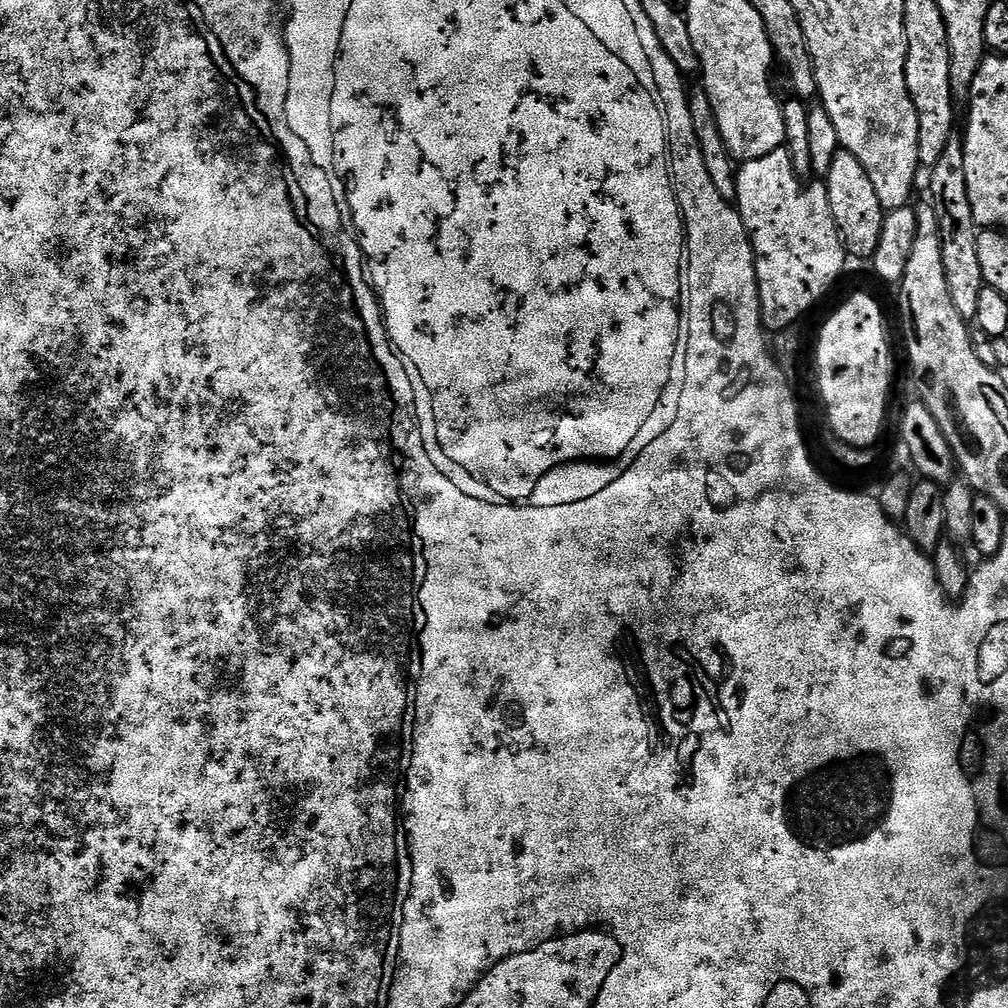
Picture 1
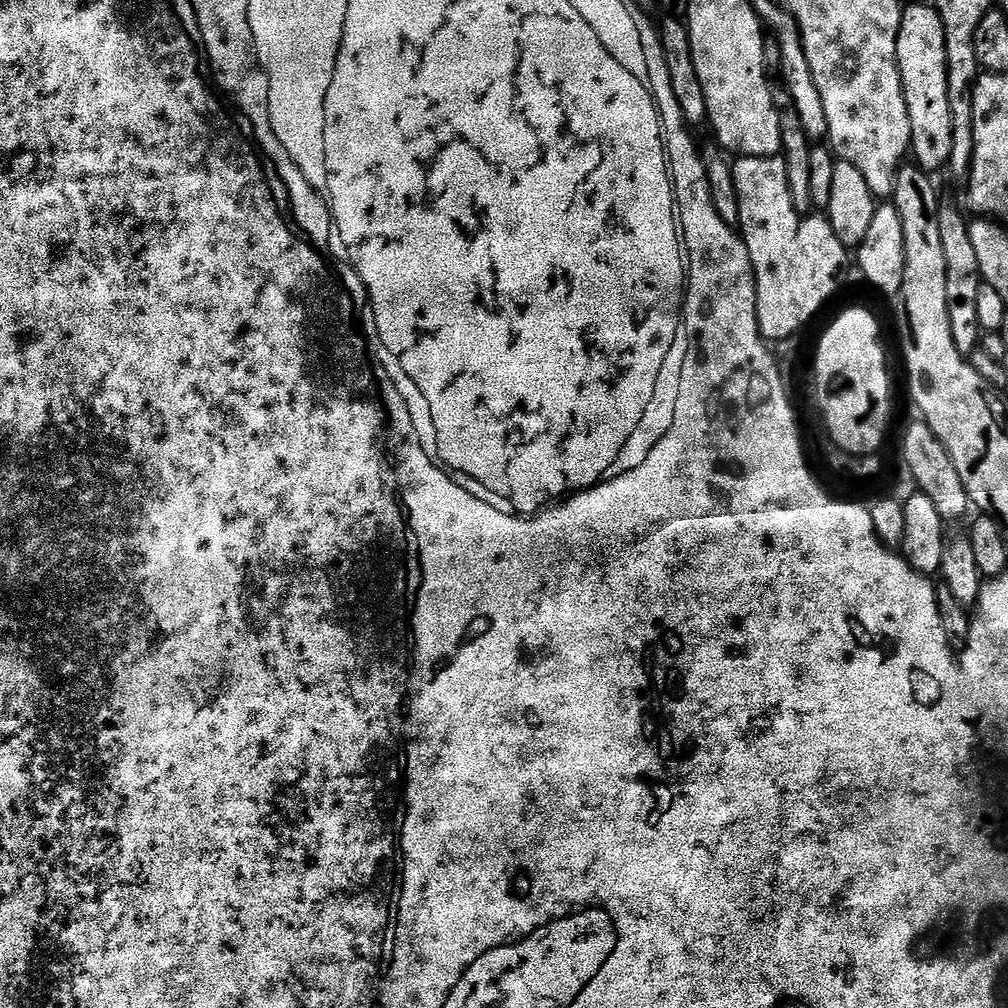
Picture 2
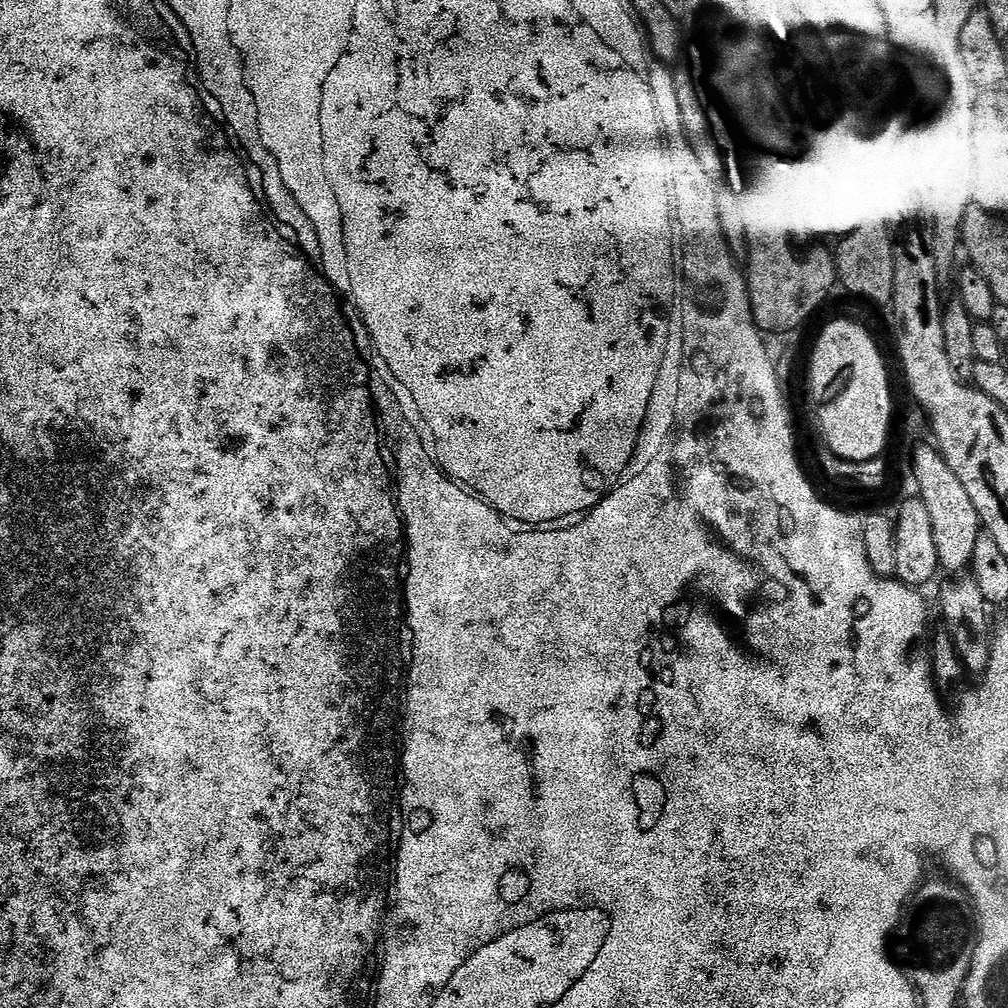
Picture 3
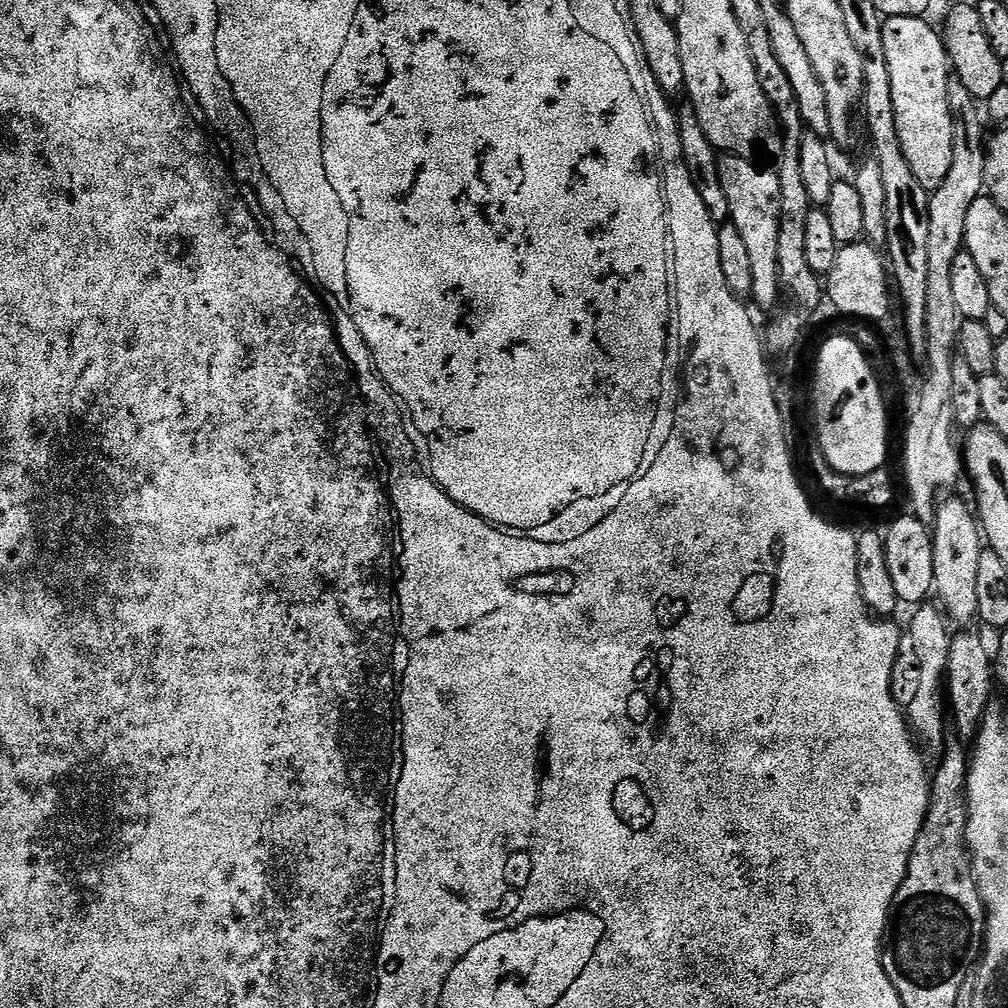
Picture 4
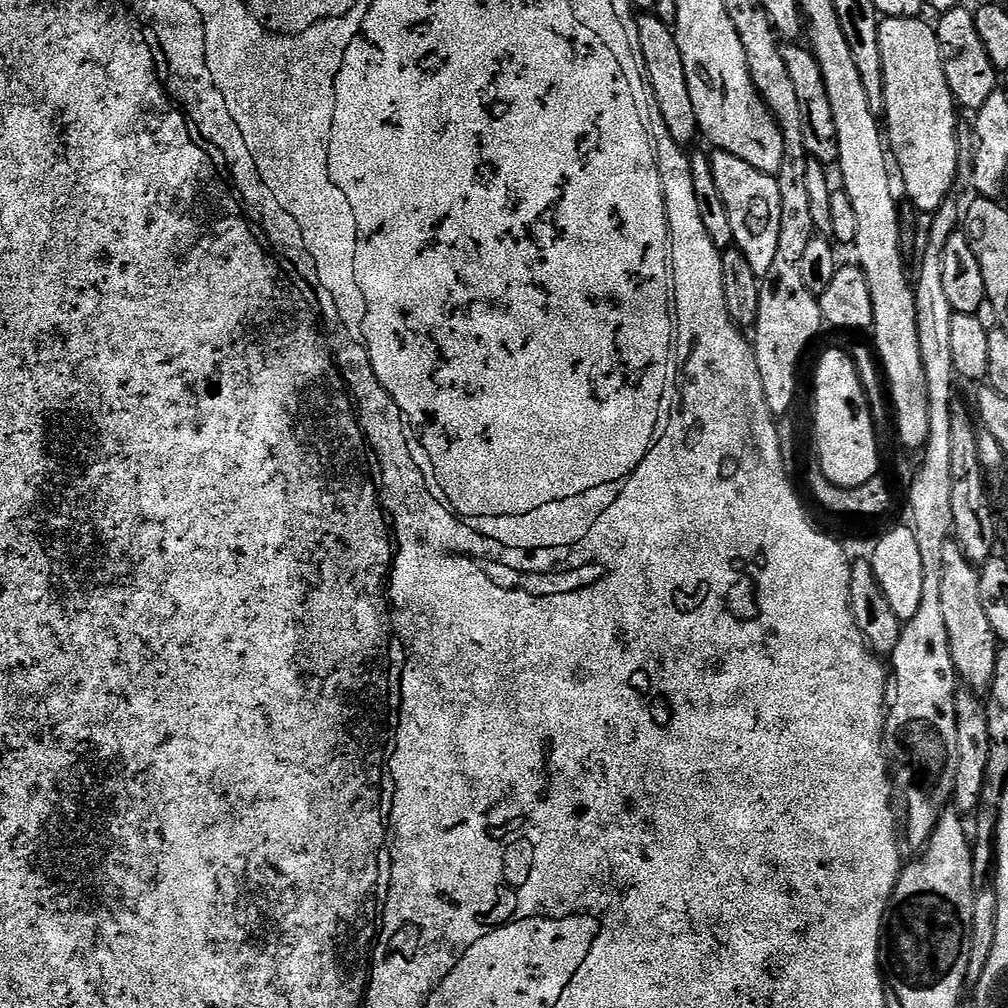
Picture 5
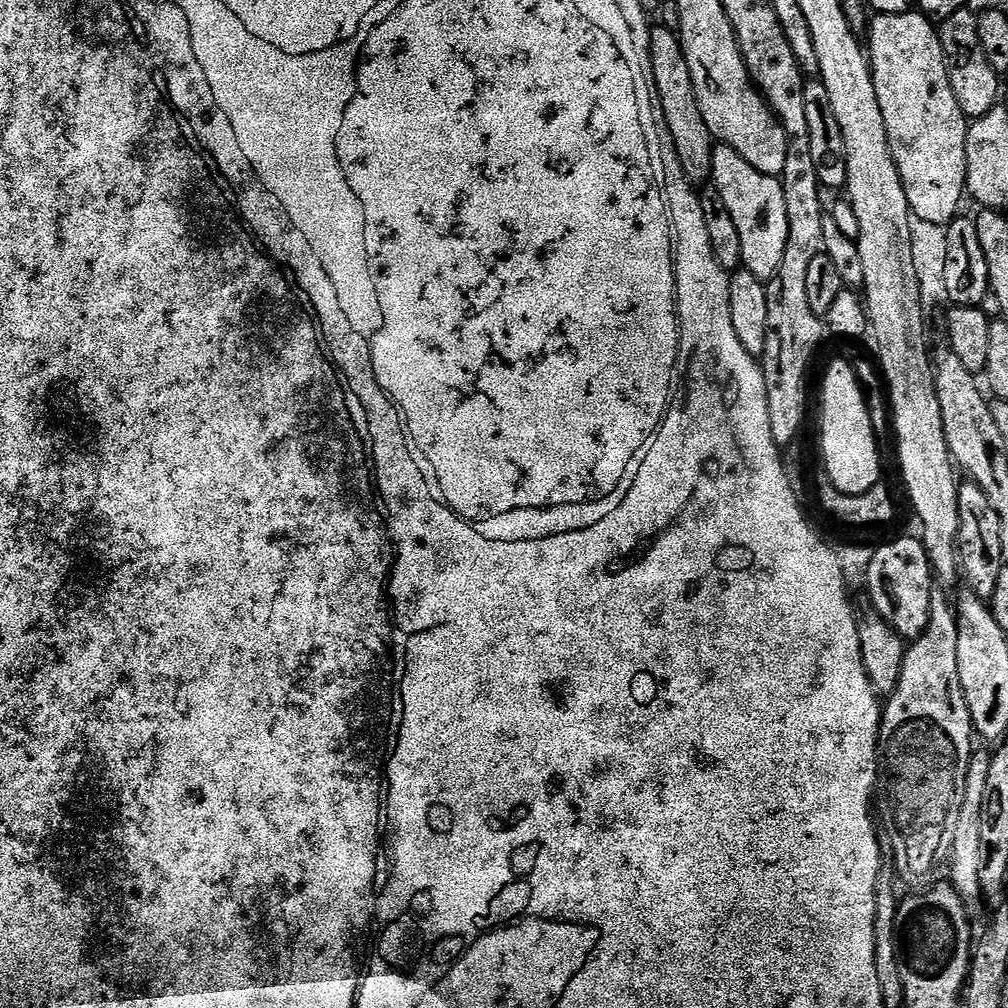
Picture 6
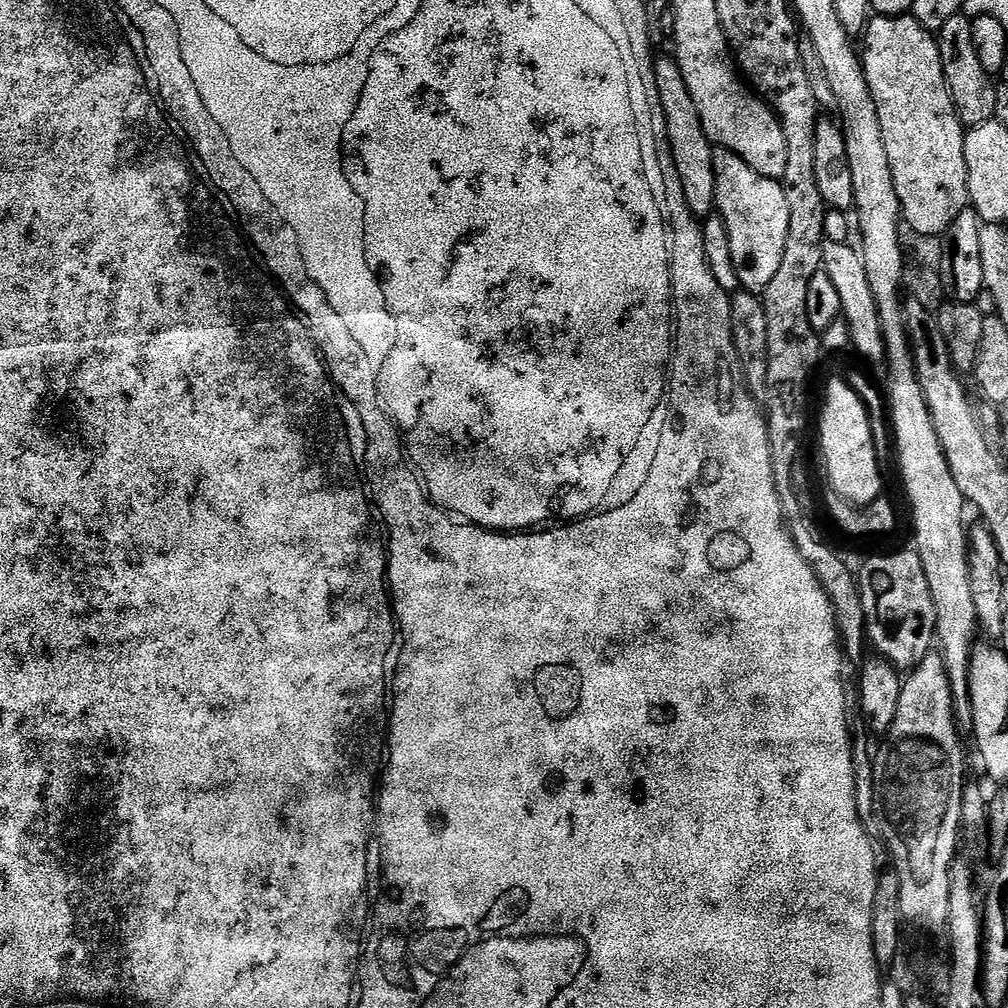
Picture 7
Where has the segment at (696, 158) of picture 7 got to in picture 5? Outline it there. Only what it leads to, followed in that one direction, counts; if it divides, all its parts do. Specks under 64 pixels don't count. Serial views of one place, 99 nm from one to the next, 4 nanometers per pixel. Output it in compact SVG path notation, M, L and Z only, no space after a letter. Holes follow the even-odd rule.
M655 14L641 15L637 19L639 59L646 73L648 87L658 102L659 123L666 126L670 138L681 146L689 146L698 140L700 127L694 114L694 101L690 99L690 86L686 82L686 66L682 66L682 50L678 50L675 31Z

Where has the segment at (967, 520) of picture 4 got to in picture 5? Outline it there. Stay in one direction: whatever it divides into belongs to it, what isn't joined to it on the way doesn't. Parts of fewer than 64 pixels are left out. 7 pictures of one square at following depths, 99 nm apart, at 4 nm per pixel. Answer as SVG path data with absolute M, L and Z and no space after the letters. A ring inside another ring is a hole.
M956 542L944 547L945 566L942 570L942 614L946 617L946 632L950 634L950 654L954 658L959 679L968 682L972 690L987 689L992 683L996 670L998 641L986 618L986 609L982 606L980 573L977 565L964 556L964 551Z

